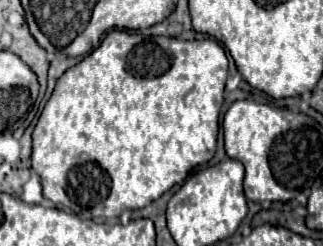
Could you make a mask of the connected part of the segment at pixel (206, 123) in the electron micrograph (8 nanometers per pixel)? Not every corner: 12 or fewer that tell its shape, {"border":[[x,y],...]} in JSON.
{"border":[[112,30],[32,134],[44,198],[114,218],[216,154],[214,38]]}

